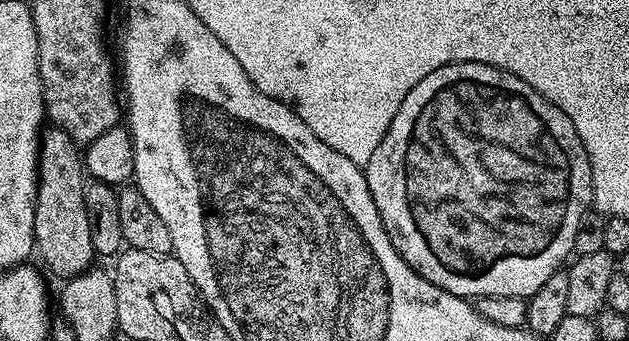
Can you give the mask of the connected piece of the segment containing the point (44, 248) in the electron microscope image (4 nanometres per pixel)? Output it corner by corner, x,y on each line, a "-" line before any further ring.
53,126
47,127
40,137
40,167
38,170
38,193
36,194
36,226
34,227
34,243
36,245
37,255
42,255
42,260
61,278
69,278
78,276
87,268
95,263
96,253
92,246
92,230
88,230
88,214
84,210
84,190
82,189
82,181
84,179
84,156
80,151
79,145
74,143
72,138
68,138
68,134
62,128

